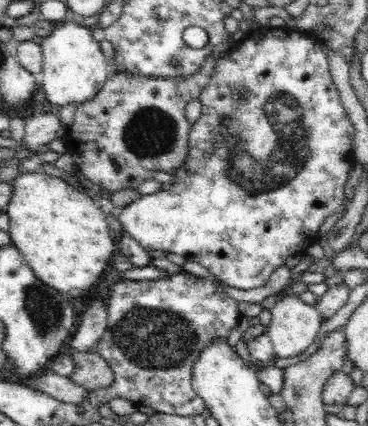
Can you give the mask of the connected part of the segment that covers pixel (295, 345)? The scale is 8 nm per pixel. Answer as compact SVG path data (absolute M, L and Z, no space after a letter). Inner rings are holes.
M290 296L280 300L271 309L271 313L272 320L265 334L270 338L275 358L283 359L299 356L315 342L321 327L320 313L315 306L303 304L296 296Z

